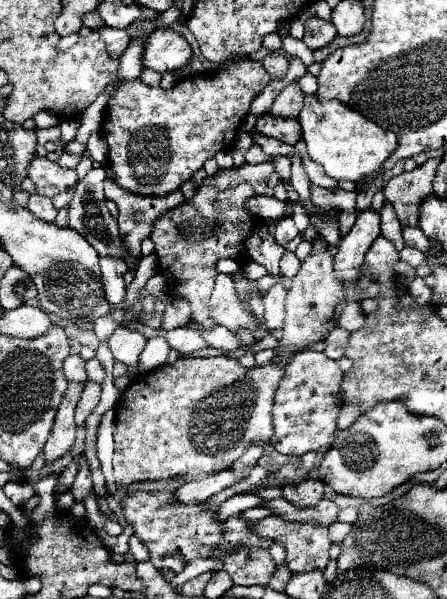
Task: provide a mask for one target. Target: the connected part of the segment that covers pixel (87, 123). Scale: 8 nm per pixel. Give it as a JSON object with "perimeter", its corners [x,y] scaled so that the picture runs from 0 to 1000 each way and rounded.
{"perimeter":[[[246,142],[246,145],[179,192],[179,209],[174,209],[174,219],[170,219],[170,235],[179,235],[179,239],[192,242],[192,239],[197,239],[197,229],[224,215],[228,185],[233,185],[237,169],[242,169],[242,162],[251,159],[251,152],[255,152],[255,142]]]}

